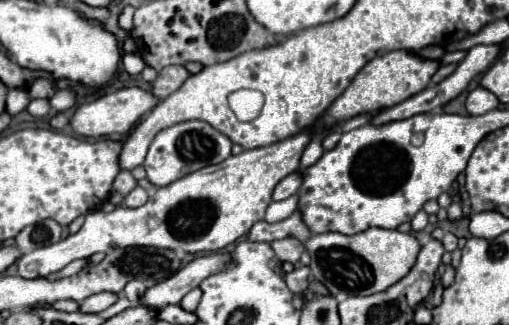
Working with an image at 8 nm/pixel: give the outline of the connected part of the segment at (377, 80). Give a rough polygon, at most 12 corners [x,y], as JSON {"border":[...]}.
{"border":[[376,56],[320,124],[390,108],[430,84],[436,60]]}

